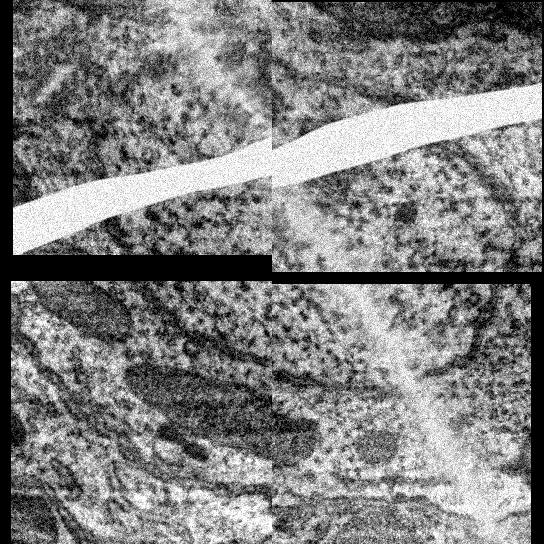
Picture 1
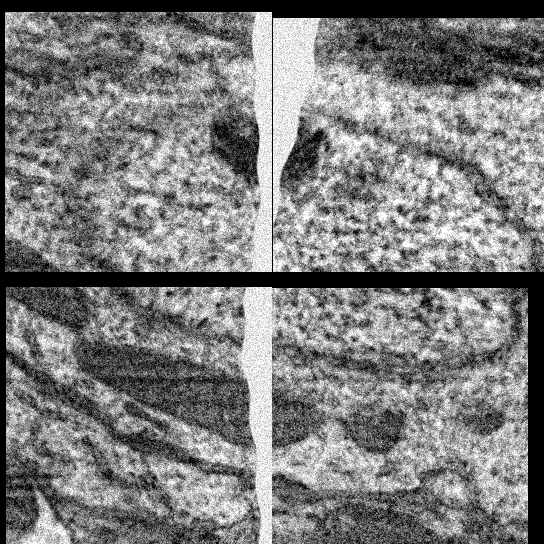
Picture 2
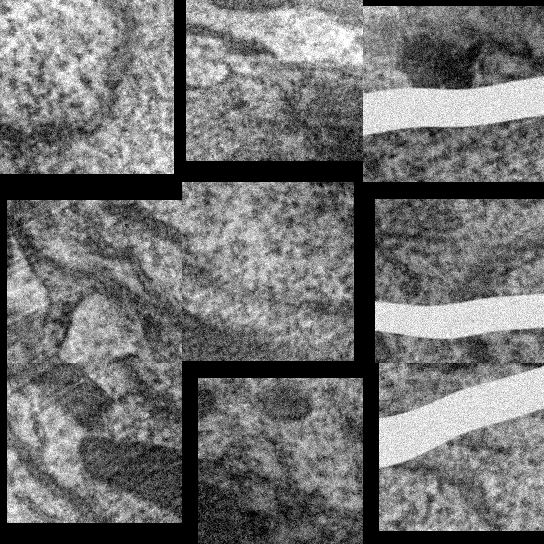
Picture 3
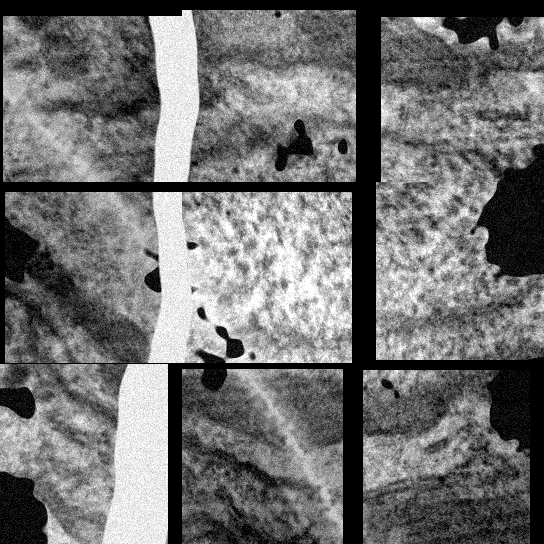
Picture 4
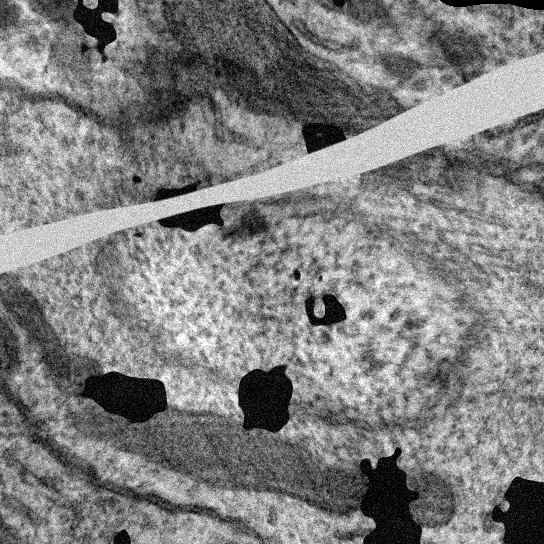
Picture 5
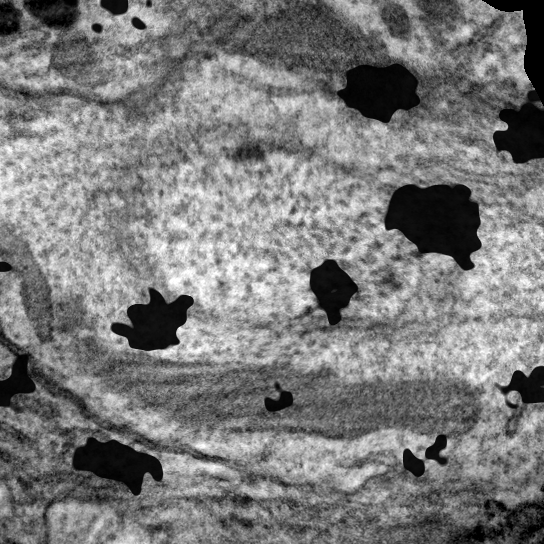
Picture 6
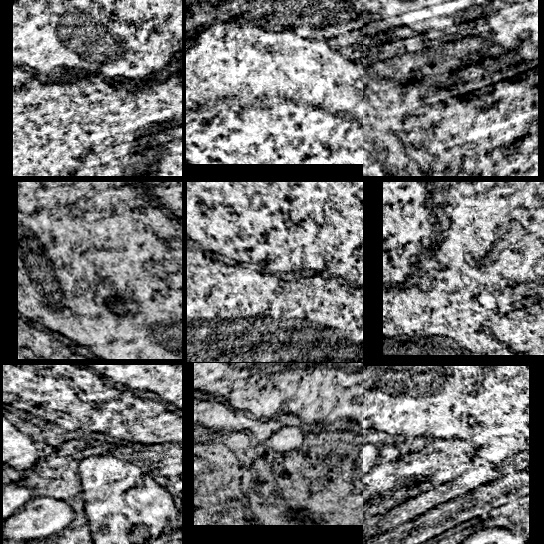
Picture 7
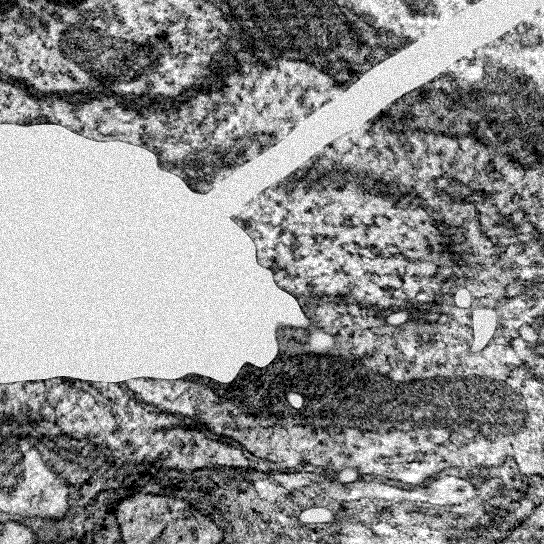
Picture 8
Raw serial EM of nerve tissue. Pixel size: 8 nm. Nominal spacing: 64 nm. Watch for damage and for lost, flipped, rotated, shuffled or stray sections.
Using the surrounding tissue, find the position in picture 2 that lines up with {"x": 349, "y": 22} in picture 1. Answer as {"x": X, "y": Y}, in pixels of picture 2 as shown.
{"x": 403, "y": 64}

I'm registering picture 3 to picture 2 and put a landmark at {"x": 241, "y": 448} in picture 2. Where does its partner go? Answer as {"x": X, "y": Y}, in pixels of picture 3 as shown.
{"x": 226, "y": 13}

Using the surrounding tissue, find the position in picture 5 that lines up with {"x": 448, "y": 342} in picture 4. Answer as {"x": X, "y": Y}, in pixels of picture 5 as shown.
{"x": 344, "y": 448}

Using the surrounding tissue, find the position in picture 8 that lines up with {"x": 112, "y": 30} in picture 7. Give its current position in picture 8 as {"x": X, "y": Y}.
{"x": 121, "y": 39}

